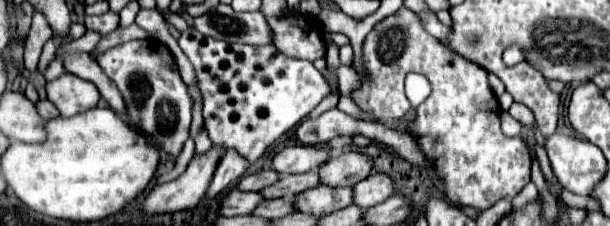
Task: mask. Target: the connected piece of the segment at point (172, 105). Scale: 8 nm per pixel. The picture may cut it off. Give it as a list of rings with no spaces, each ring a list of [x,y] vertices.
[[[131,40],[109,48],[97,56],[103,72],[117,84],[125,108],[127,122],[139,132],[147,134],[163,152],[177,158],[183,150],[185,140],[189,138],[191,124],[191,98],[187,94],[187,86],[179,76],[177,64],[169,48],[159,40]]]

